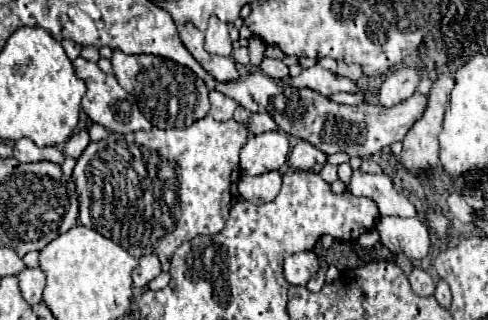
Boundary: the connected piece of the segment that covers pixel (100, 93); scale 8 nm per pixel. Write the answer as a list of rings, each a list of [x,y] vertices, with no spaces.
[[[77,57],[73,61],[73,67],[77,71],[77,75],[85,81],[87,85],[87,93],[83,97],[83,111],[87,113],[87,117],[97,123],[97,125],[103,125],[109,133],[119,133],[119,135],[127,135],[127,133],[133,133],[133,131],[151,131],[151,123],[143,117],[143,113],[139,111],[133,95],[129,95],[115,79],[113,73],[103,73],[97,63],[93,61],[87,61],[83,57]]]

